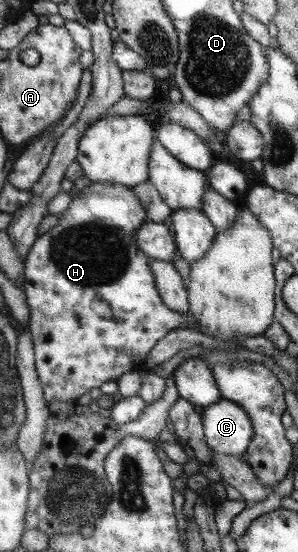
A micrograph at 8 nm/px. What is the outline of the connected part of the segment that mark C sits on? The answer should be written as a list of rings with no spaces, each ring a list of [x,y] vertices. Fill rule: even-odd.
[[[221,398],[203,407],[200,418],[209,449],[240,457],[250,446],[254,425],[243,408],[239,408],[235,402]]]

